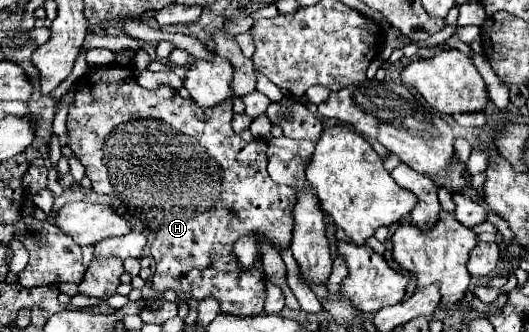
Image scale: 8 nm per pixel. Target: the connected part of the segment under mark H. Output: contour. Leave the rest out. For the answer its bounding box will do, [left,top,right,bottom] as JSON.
[67,65,295,315]

